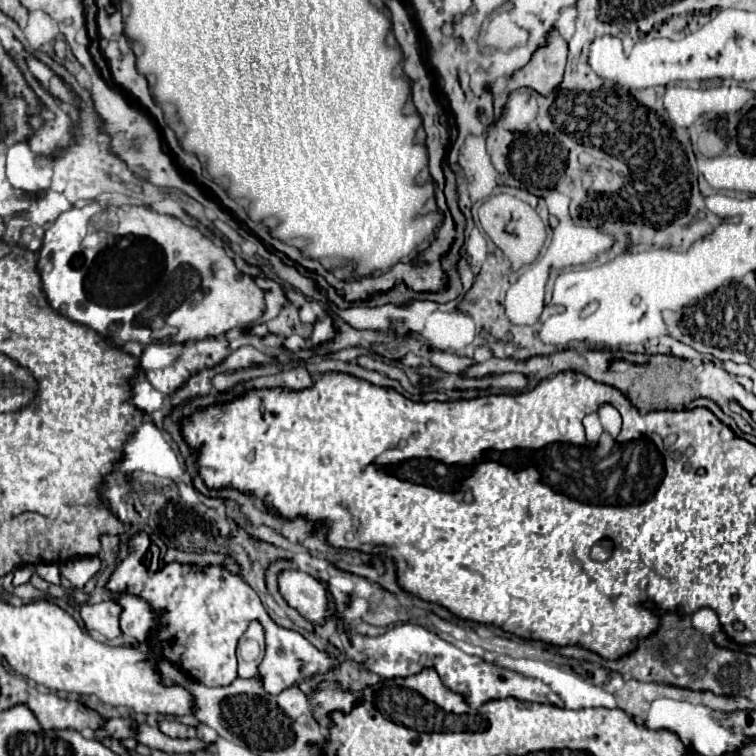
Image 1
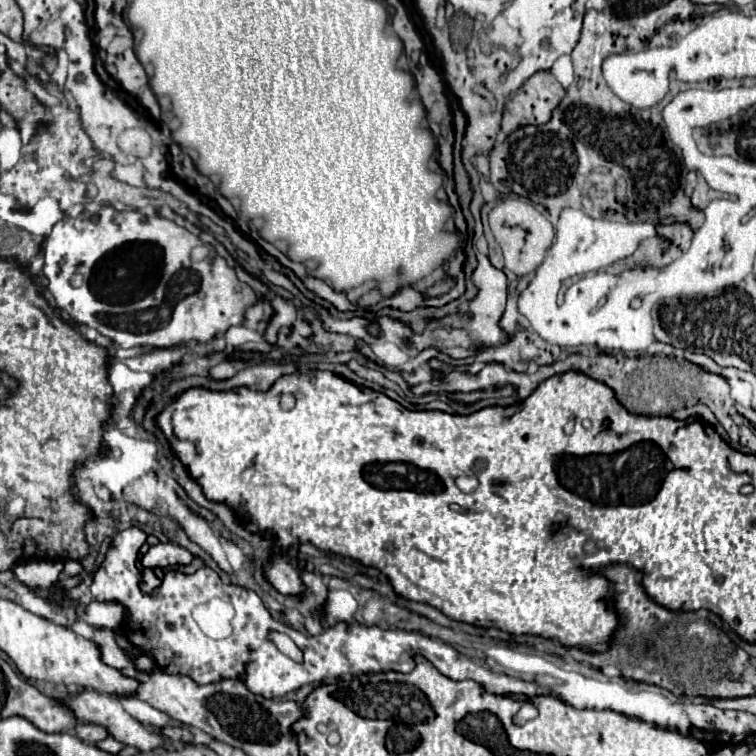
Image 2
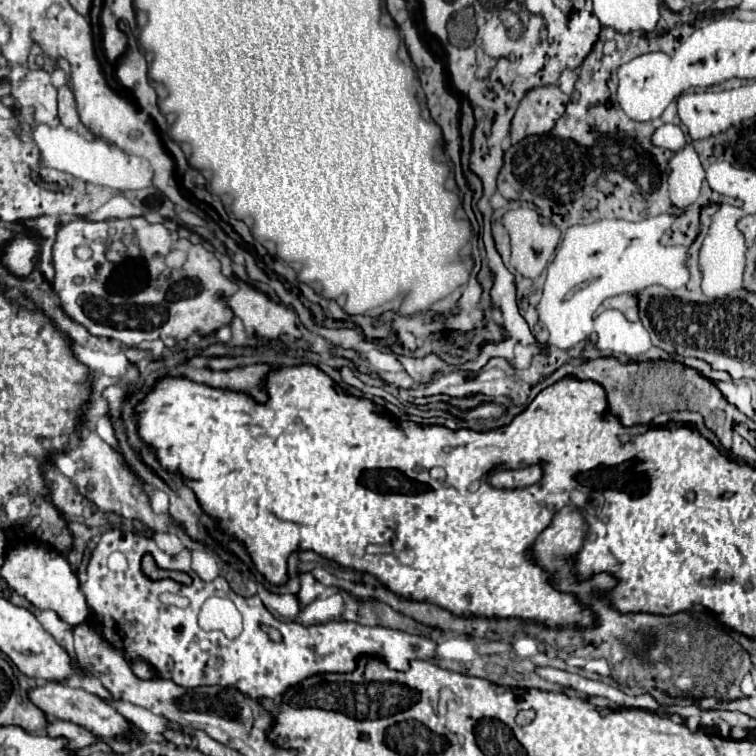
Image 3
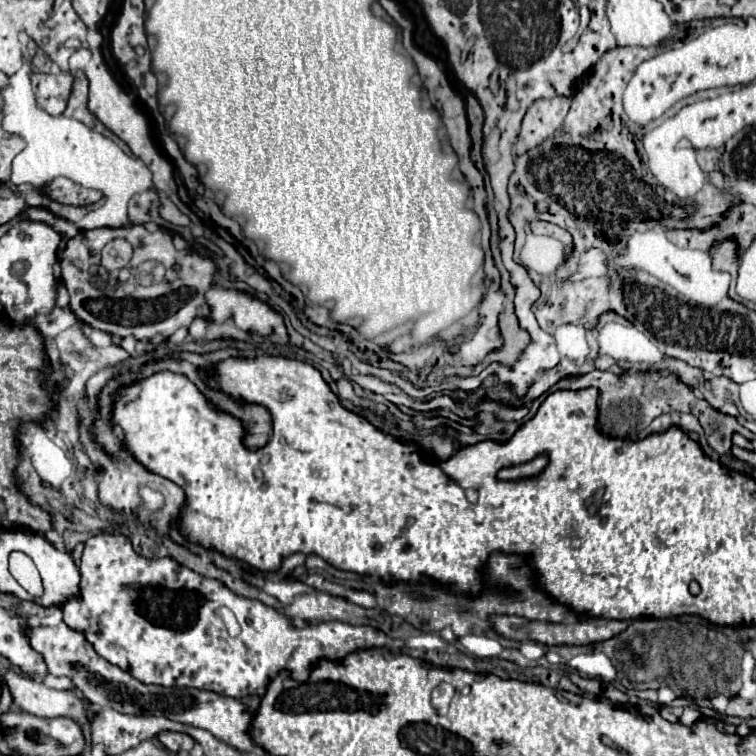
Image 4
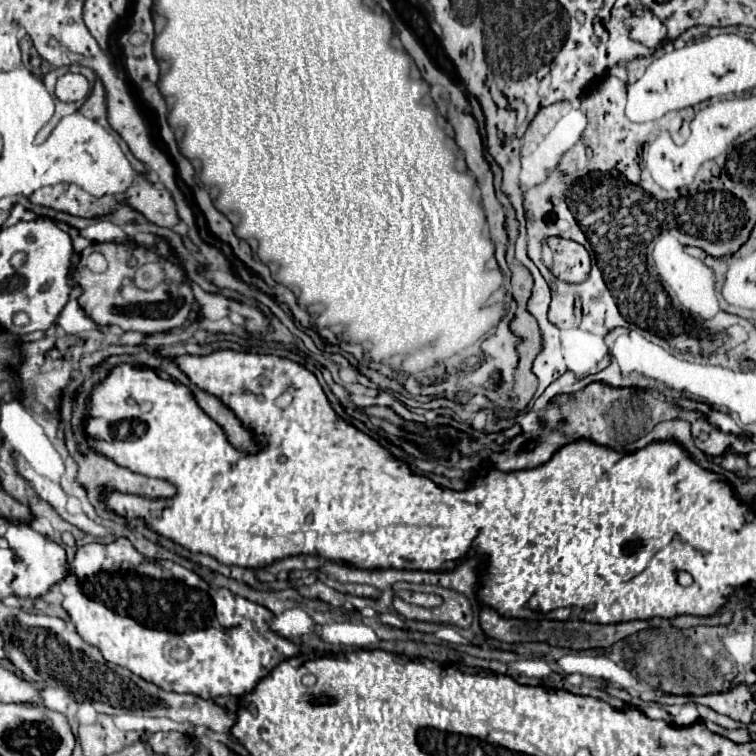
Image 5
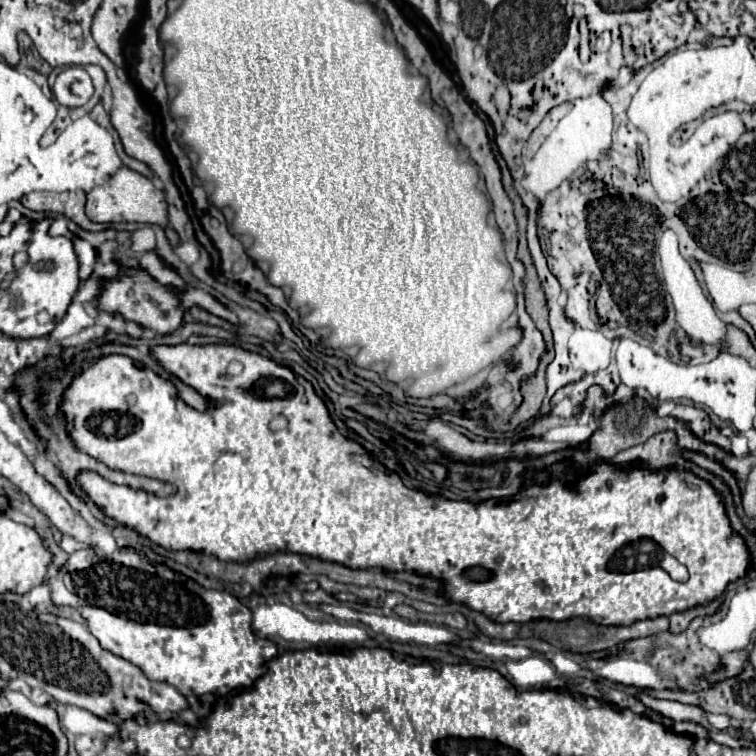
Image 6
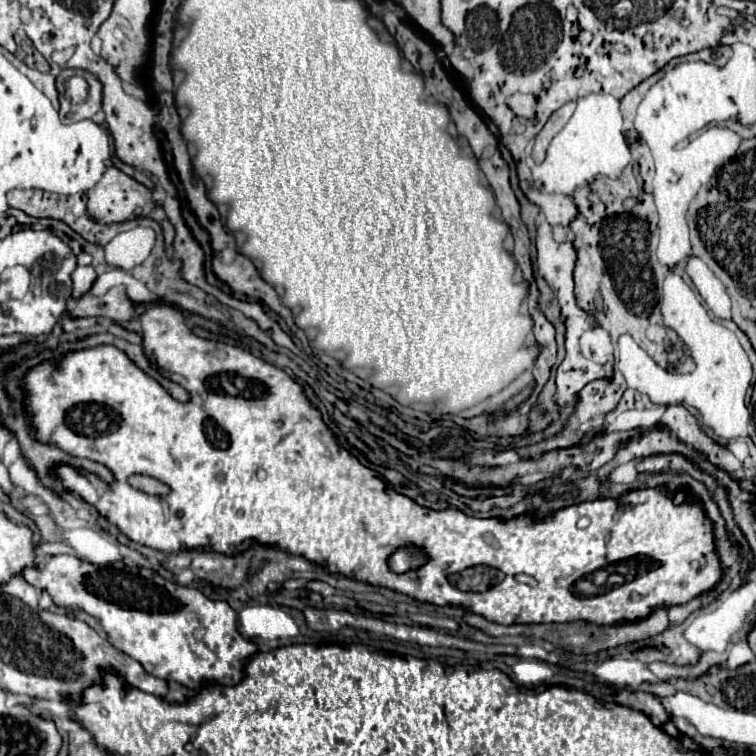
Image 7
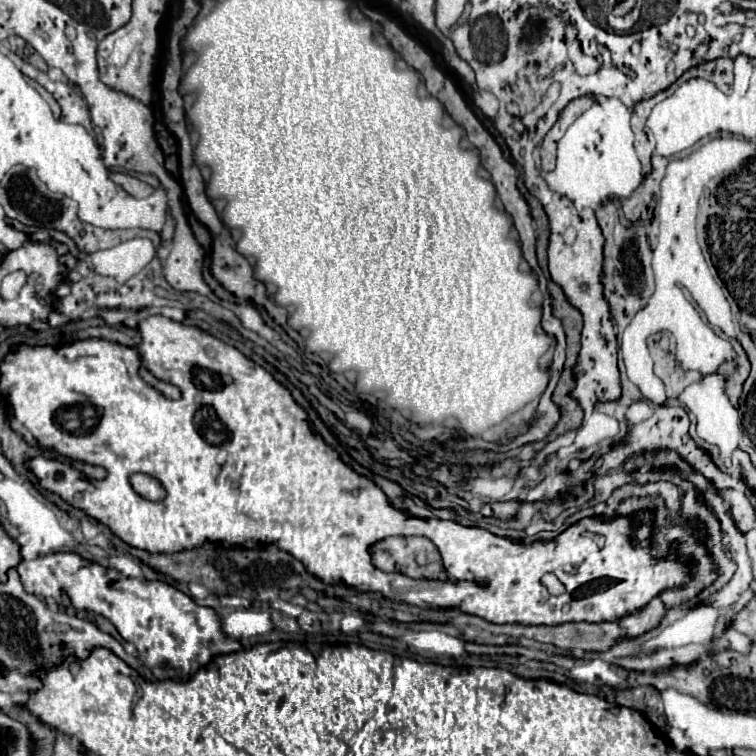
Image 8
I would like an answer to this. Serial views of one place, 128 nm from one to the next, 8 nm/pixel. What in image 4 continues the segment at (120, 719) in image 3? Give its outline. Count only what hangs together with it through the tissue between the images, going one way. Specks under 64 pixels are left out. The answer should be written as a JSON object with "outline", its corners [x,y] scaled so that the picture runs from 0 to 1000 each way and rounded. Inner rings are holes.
{"outline":[[[8,886],[5,899],[13,910],[16,931],[32,942],[40,942],[45,947],[58,947],[58,950],[90,947],[98,952],[114,947],[108,923],[90,913],[61,910],[56,902],[48,902],[40,894],[29,894],[16,886]]]}

